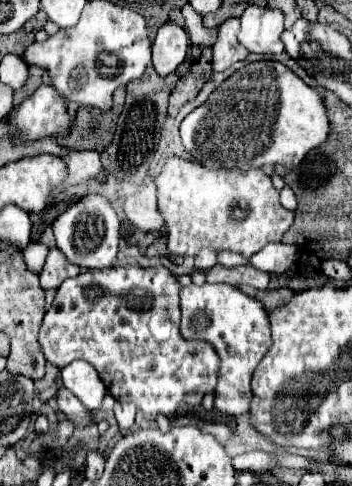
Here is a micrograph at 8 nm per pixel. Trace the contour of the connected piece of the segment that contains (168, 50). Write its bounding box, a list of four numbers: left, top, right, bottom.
[153,24,189,76]

